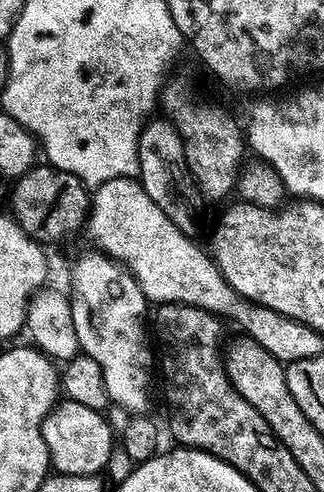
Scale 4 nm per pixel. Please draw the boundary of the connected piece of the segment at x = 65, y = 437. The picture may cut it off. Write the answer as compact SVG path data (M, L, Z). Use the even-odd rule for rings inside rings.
M70 398L63 402L54 407L41 428L46 448L50 452L51 468L58 475L95 476L102 473L115 449L112 428L100 411L87 408Z

